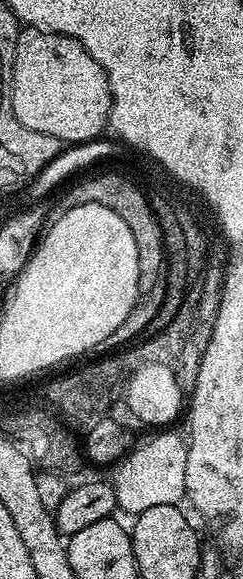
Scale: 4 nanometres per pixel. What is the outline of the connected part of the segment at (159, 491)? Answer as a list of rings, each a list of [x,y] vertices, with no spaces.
[[[159,431],[155,437],[145,442],[143,445],[138,444],[117,466],[113,486],[116,491],[116,501],[118,508],[124,513],[136,515],[142,513],[150,507],[165,506],[178,504],[185,494],[186,481],[186,451],[188,444],[175,433],[171,431]]]

